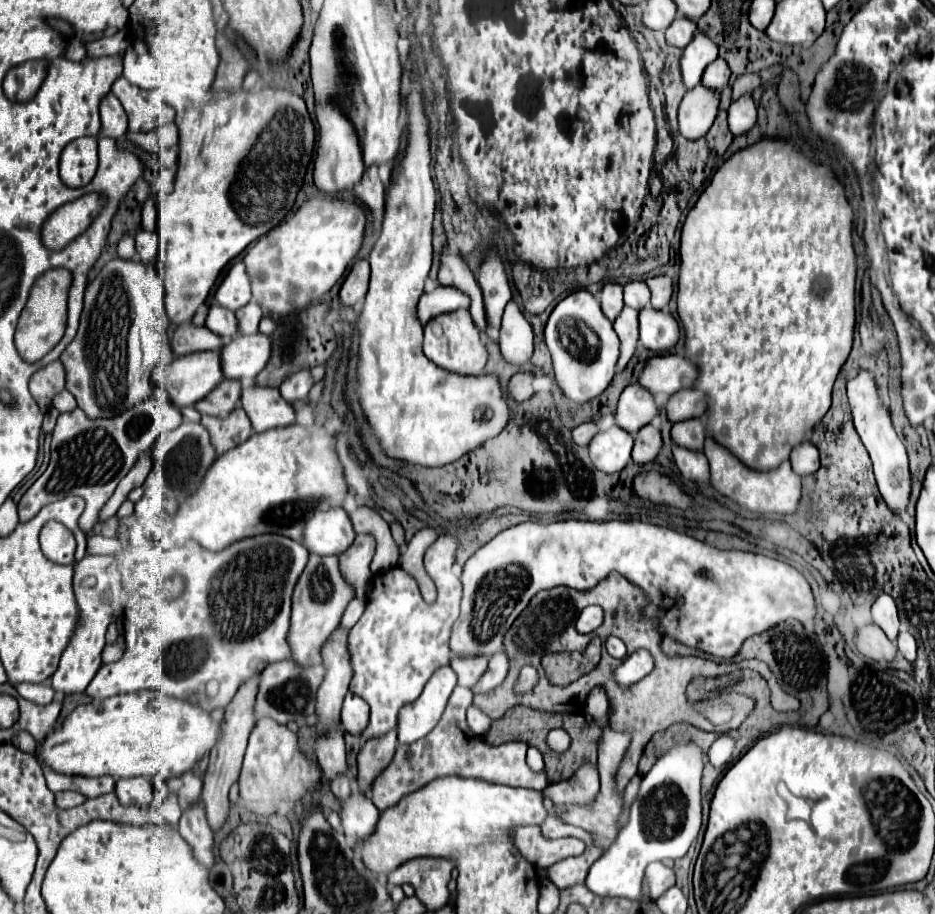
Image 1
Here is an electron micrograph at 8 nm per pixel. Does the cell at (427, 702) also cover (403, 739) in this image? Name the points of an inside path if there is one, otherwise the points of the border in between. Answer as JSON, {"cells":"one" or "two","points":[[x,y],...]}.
{"cells":"one","points":[[413,730]]}

